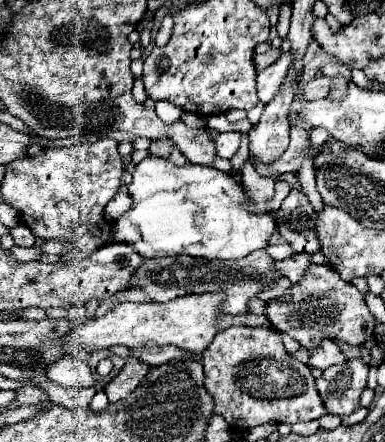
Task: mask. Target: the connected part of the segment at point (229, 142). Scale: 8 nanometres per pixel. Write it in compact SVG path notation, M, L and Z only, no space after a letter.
M221 132L215 136L215 150L221 158L231 158L239 148L239 132Z

